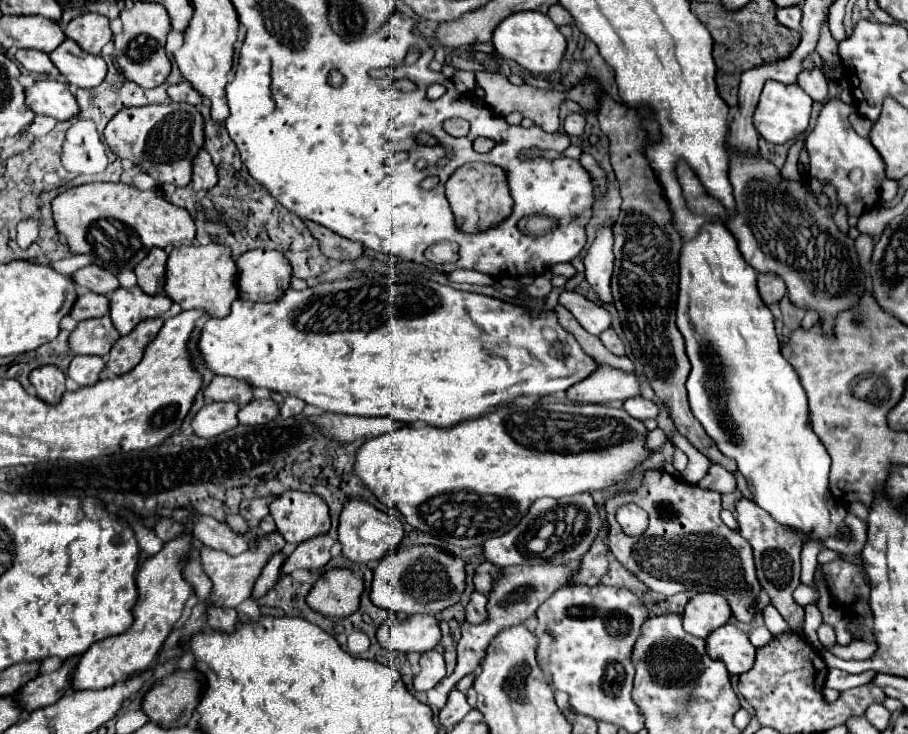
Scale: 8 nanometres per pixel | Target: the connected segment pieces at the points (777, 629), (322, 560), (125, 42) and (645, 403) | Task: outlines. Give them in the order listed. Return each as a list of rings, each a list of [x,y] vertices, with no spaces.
[[[766,605],[762,609],[762,617],[764,617],[764,623],[772,635],[782,633],[786,629],[786,621],[780,617],[780,613],[774,609],[774,605]]]
[[[330,533],[318,535],[314,539],[308,539],[300,543],[294,553],[288,555],[286,563],[282,565],[282,573],[292,573],[294,569],[318,569],[324,567],[330,561],[330,547],[334,545],[334,539]]]
[[[134,3],[130,9],[124,9],[120,13],[122,19],[122,31],[118,35],[114,35],[114,61],[120,69],[120,73],[144,87],[144,89],[152,89],[162,85],[170,71],[172,71],[172,61],[166,55],[166,37],[172,29],[170,25],[170,15],[166,11],[166,7],[158,5],[158,3]]]
[[[634,397],[634,399],[624,401],[624,409],[628,415],[642,419],[642,421],[658,417],[658,405],[650,399],[644,399],[644,397]]]

